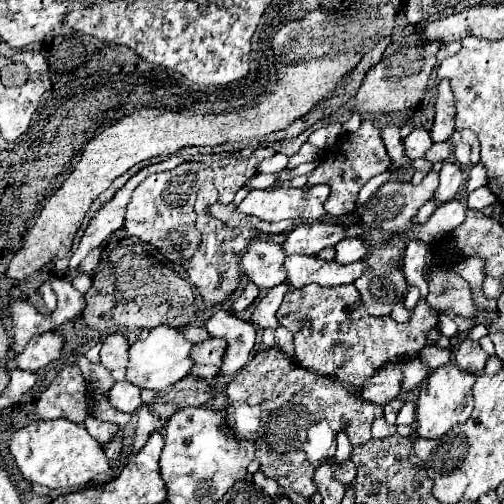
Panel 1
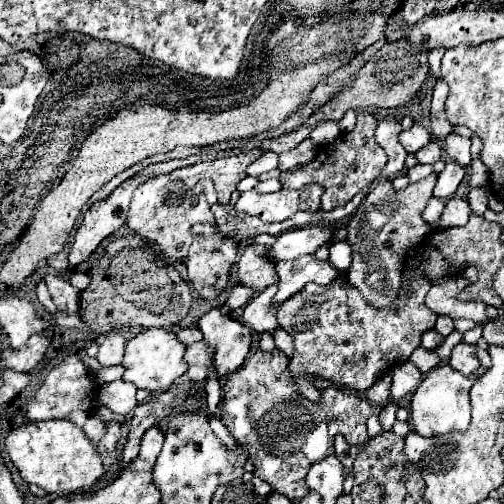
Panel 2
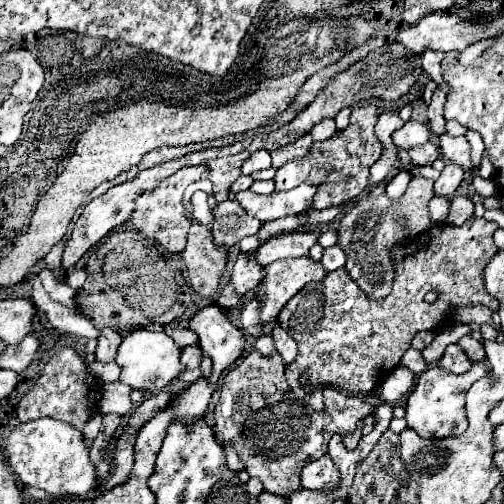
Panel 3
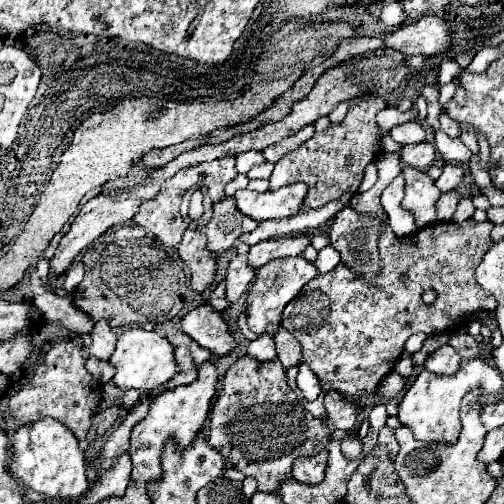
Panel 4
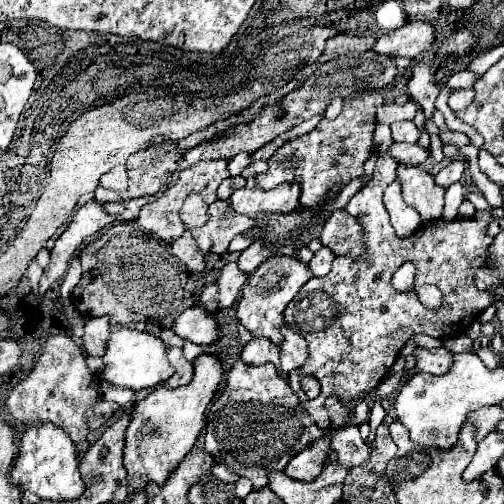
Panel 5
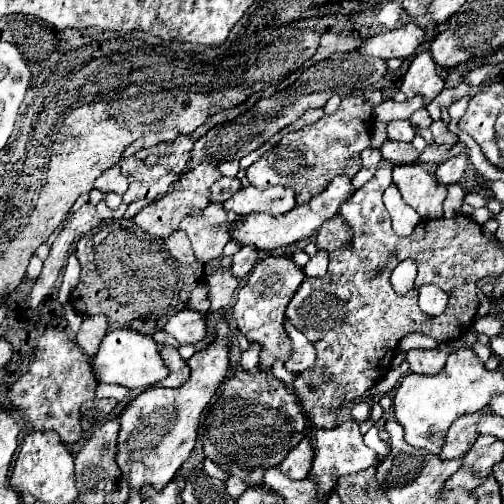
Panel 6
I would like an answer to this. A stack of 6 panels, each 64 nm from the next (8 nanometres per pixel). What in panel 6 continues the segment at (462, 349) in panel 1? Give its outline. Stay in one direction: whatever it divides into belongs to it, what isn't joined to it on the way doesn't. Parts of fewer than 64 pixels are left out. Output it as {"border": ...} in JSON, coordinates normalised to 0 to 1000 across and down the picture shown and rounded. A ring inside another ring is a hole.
{"border":[[[810,694],[806,718],[813,722],[813,738],[821,742],[865,742],[881,730],[881,714],[889,710],[885,698],[869,694]]]}

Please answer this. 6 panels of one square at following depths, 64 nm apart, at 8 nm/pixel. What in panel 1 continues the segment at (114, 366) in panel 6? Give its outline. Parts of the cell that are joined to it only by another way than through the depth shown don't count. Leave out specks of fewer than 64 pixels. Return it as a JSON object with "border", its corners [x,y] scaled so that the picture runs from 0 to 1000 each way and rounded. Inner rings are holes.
{"border":[[[313,647],[294,659],[290,671],[274,671],[258,694],[254,694],[254,726],[250,726],[250,754],[270,762],[274,770],[294,770],[294,774],[333,774],[341,762],[373,746],[381,730],[377,714],[377,694],[381,683],[365,675],[361,659],[349,651],[333,647]]]}

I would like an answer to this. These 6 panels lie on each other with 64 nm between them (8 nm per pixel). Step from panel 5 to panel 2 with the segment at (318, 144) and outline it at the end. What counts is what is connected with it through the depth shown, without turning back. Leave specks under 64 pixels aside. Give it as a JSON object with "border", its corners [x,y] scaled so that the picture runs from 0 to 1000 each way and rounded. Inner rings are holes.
{"border":[[[710,222],[706,230],[706,254],[698,262],[679,262],[659,286],[639,290],[623,317],[611,325],[583,329],[556,345],[556,361],[563,377],[595,373],[611,361],[627,361],[643,373],[643,385],[635,393],[639,417],[659,417],[667,409],[683,409],[690,397],[698,397],[718,373],[738,365],[750,349],[758,329],[766,325],[766,302],[746,286],[742,258],[746,258],[746,234],[730,222]]]}

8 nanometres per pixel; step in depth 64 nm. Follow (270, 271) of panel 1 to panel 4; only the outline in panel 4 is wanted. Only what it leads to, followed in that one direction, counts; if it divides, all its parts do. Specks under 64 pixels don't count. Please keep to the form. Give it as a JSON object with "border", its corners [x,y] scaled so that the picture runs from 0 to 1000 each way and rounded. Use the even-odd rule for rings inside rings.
{"border":[[[468,508],[448,536],[448,595],[468,599],[504,552],[504,532],[488,528],[488,508]]]}

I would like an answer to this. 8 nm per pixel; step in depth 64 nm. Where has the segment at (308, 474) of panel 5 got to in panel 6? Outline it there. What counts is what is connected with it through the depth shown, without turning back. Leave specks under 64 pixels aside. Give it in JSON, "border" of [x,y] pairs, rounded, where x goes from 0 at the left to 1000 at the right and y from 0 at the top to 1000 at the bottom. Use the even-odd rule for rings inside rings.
{"border":[[[603,869],[583,893],[571,897],[571,905],[552,921],[552,933],[567,940],[579,952],[599,952],[611,944],[611,929],[619,925],[623,885],[615,869]]]}

